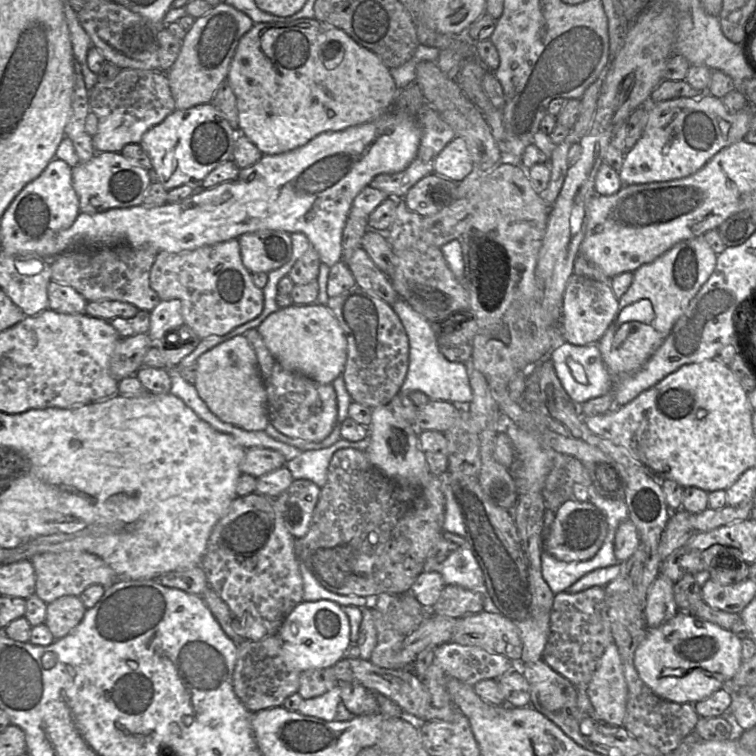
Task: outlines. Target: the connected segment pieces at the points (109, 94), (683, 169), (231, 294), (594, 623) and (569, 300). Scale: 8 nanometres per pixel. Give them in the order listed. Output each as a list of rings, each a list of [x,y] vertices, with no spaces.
[[[121,69],[115,78],[97,82],[89,90],[89,105],[98,118],[98,131],[92,137],[98,153],[121,152],[127,144],[139,144],[150,128],[176,110],[166,73],[139,69]]]
[[[708,93],[700,98],[675,98],[648,102],[648,120],[640,139],[624,155],[619,172],[624,186],[665,182],[689,177],[702,169],[721,150],[744,139],[753,107],[729,112],[722,99]]]
[[[238,239],[176,254],[158,252],[150,270],[150,287],[162,301],[177,299],[181,302],[184,324],[189,326],[201,340],[210,336],[226,335],[256,318],[264,305],[263,291],[254,285],[251,273],[241,261]]]
[[[595,586],[574,594],[564,591],[554,595],[549,635],[542,655],[542,661],[552,670],[576,688],[586,690],[605,648],[613,642],[604,587]]]
[[[572,274],[567,281],[563,295],[561,328],[565,342],[576,345],[597,345],[612,323],[619,301],[609,282],[600,282]]]

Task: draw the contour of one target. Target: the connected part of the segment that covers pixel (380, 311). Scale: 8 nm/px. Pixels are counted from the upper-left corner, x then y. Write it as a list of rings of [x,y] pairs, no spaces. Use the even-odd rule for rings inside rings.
[[[354,286],[340,296],[329,297],[326,306],[339,322],[347,341],[347,360],[342,376],[352,402],[371,409],[389,405],[392,398],[400,391],[409,366],[409,340],[398,315],[391,305],[358,286]]]

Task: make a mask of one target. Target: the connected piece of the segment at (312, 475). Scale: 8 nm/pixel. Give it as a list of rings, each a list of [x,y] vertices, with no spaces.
[[[370,436],[358,442],[340,439],[328,448],[308,450],[286,463],[294,480],[309,480],[320,489],[326,484],[327,469],[334,453],[341,449],[365,451],[370,445]]]

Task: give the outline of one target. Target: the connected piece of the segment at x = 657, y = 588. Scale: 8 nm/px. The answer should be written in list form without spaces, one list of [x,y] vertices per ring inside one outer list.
[[[662,574],[651,584],[643,610],[647,629],[663,625],[678,612],[673,587],[674,582]]]

